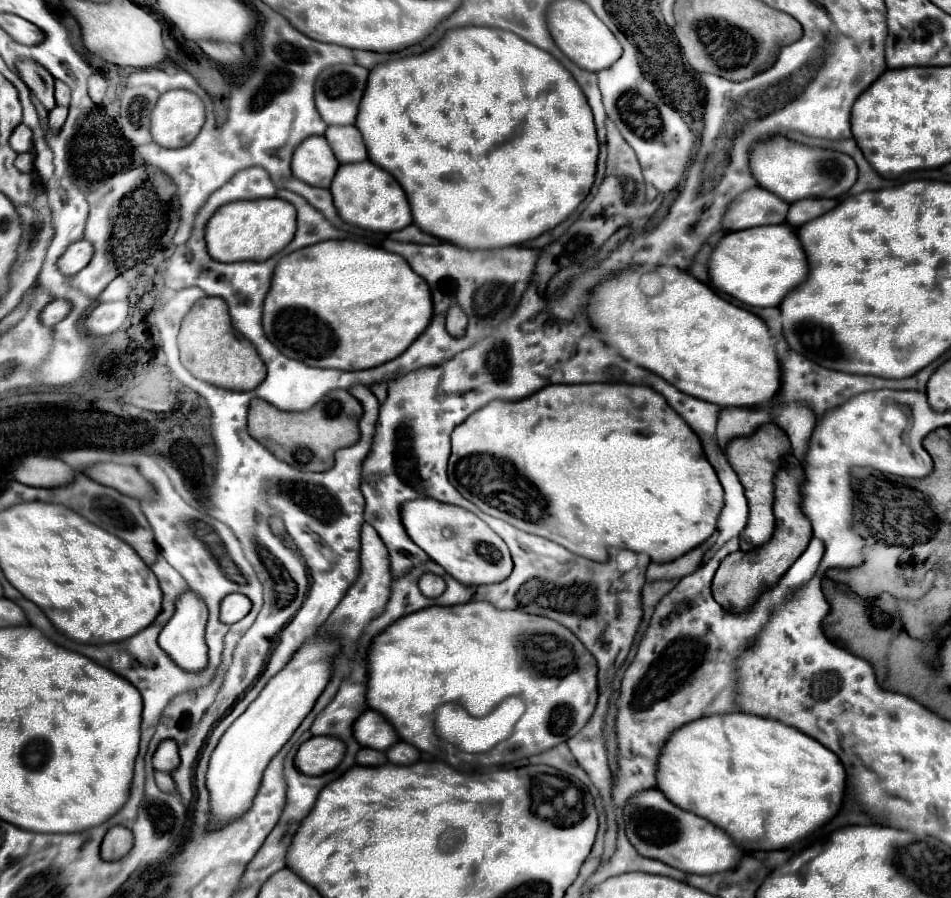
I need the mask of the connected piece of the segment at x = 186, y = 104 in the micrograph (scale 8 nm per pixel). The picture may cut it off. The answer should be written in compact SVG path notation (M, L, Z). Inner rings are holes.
M169 90L159 96L151 114L151 136L163 148L181 148L193 142L203 124L203 100L189 90Z

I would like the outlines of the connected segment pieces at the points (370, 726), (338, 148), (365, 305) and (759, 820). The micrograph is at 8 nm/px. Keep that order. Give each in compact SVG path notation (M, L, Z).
M367 710L367 714L363 714L359 722L355 722L355 738L361 746L383 752L399 742L395 728L377 710Z
M329 126L325 138L341 164L367 160L363 138L355 126Z
M325 240L319 242L315 246L307 246L301 248L297 252L291 252L289 256L281 258L275 274L273 274L273 282L271 282L271 290L265 298L265 308L263 308L263 330L267 334L267 338L289 358L301 360L307 366L317 366L317 368L337 368L337 370L367 370L367 368L375 368L381 366L389 360L395 360L399 354L403 354L411 342L423 334L423 330L429 326L433 316L433 302L431 302L431 292L429 286L423 278L419 278L409 264L399 256L399 254L391 254L383 248L377 246L369 246L363 242L355 242L355 240Z
M735 712L735 714L727 714L727 716L715 714L711 718L699 718L699 722L687 724L683 730L677 730L675 734L671 734L671 742L667 746L663 746L663 758L659 758L659 790L663 794L667 794L667 798L671 798L671 802L675 802L677 806L683 806L683 810L691 810L693 814L699 814L699 816L707 818L709 822L715 822L715 826L719 826L721 830L727 830L727 834L731 834L731 838L735 838L735 842L739 842L739 846L743 846L745 852L783 850L783 848L789 848L791 844L797 844L797 842L809 838L813 832L817 832L821 826L825 826L827 822L831 822L837 816L837 812L843 806L845 786L847 786L847 772L837 754L827 750L823 744L819 744L811 736L799 732L797 728L791 728L791 726L771 720L771 718L753 716L747 712Z

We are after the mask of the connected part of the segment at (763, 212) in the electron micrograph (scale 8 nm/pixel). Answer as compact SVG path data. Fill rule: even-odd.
M755 188L743 192L729 204L723 218L723 228L727 232L733 232L765 224L783 224L787 212L787 202L783 202L781 198L763 188Z

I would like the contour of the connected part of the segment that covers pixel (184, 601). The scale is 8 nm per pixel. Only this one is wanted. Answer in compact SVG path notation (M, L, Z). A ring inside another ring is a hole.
M187 592L183 598L179 598L179 606L173 614L173 618L165 624L165 628L159 634L159 646L165 650L175 664L187 672L201 672L207 666L207 644L205 644L205 624L207 624L207 606L203 606L201 598L195 598L195 594Z

